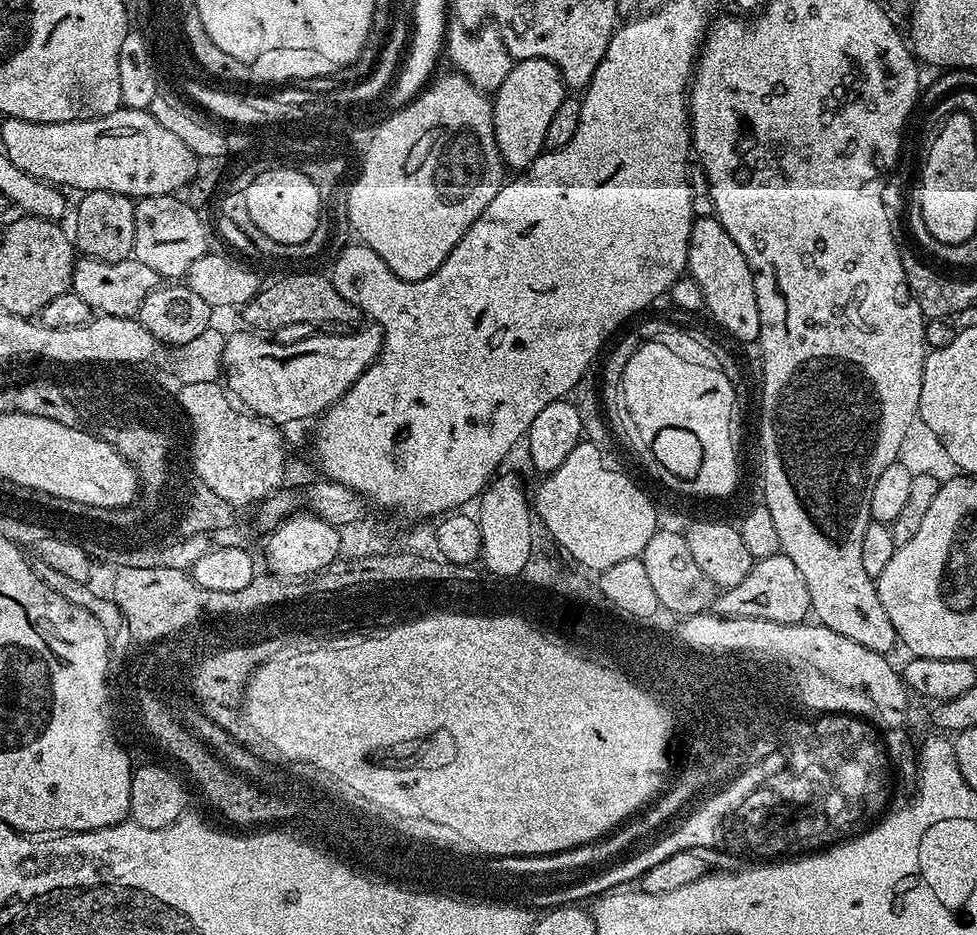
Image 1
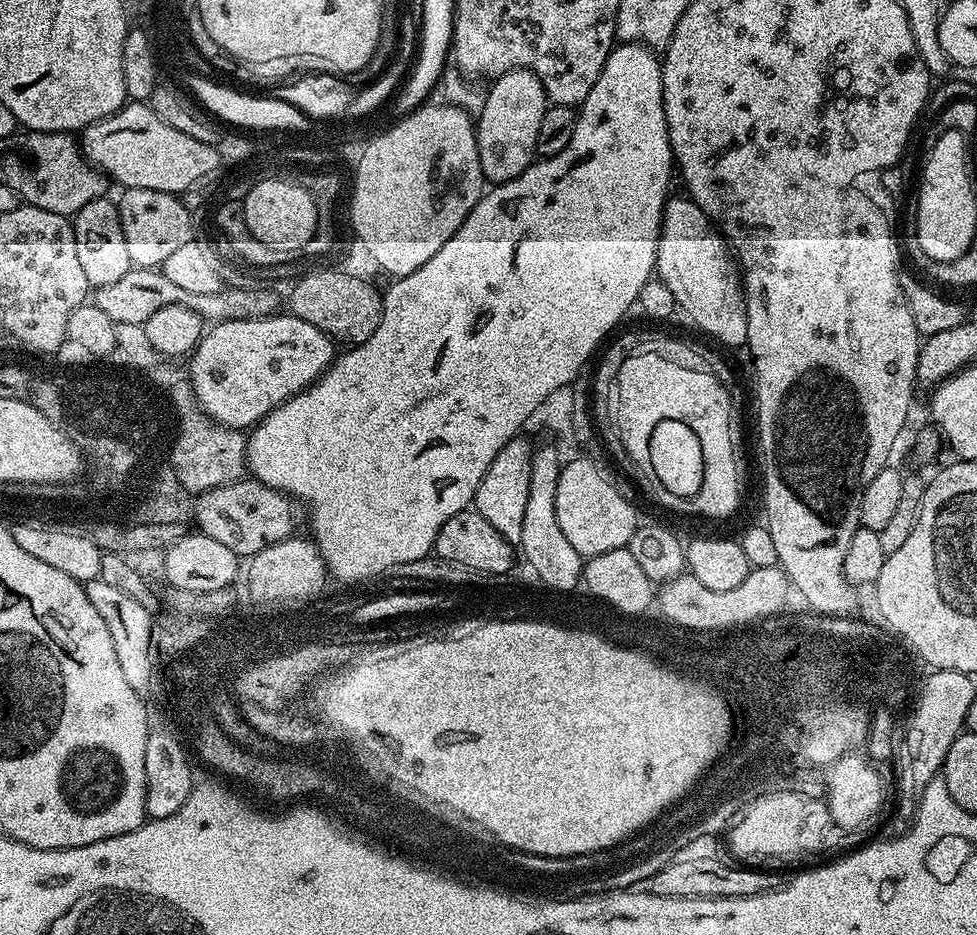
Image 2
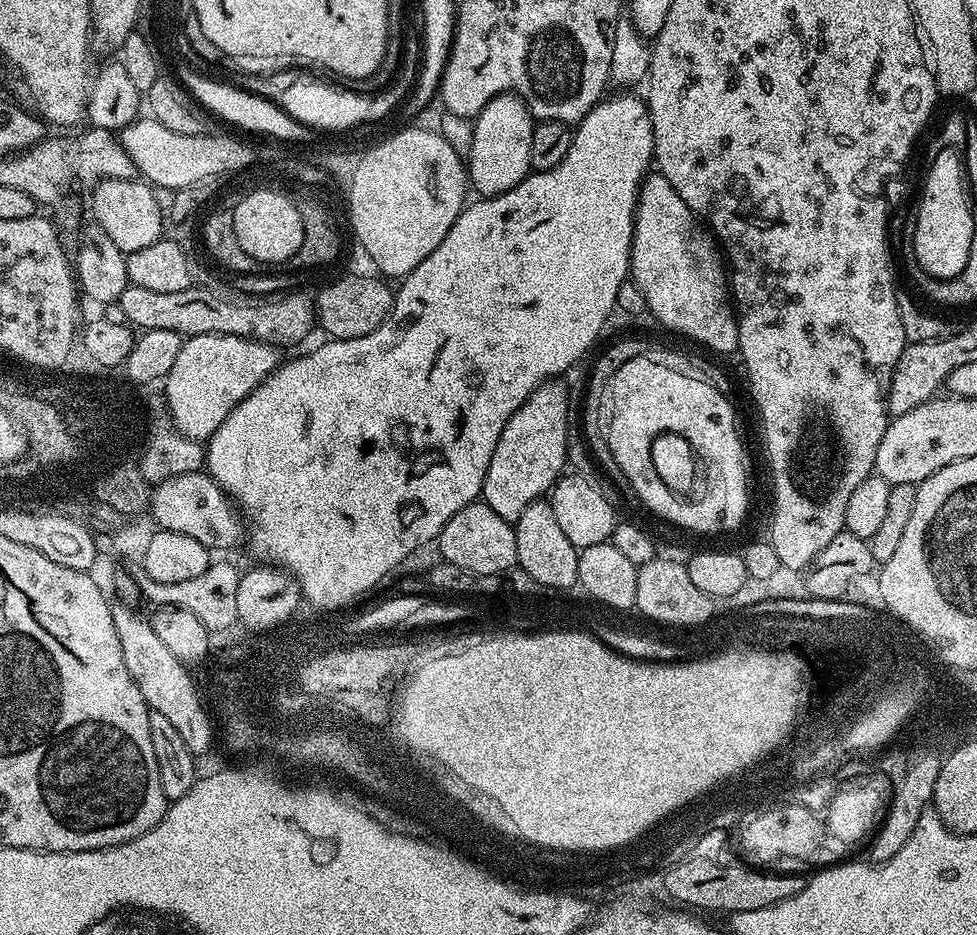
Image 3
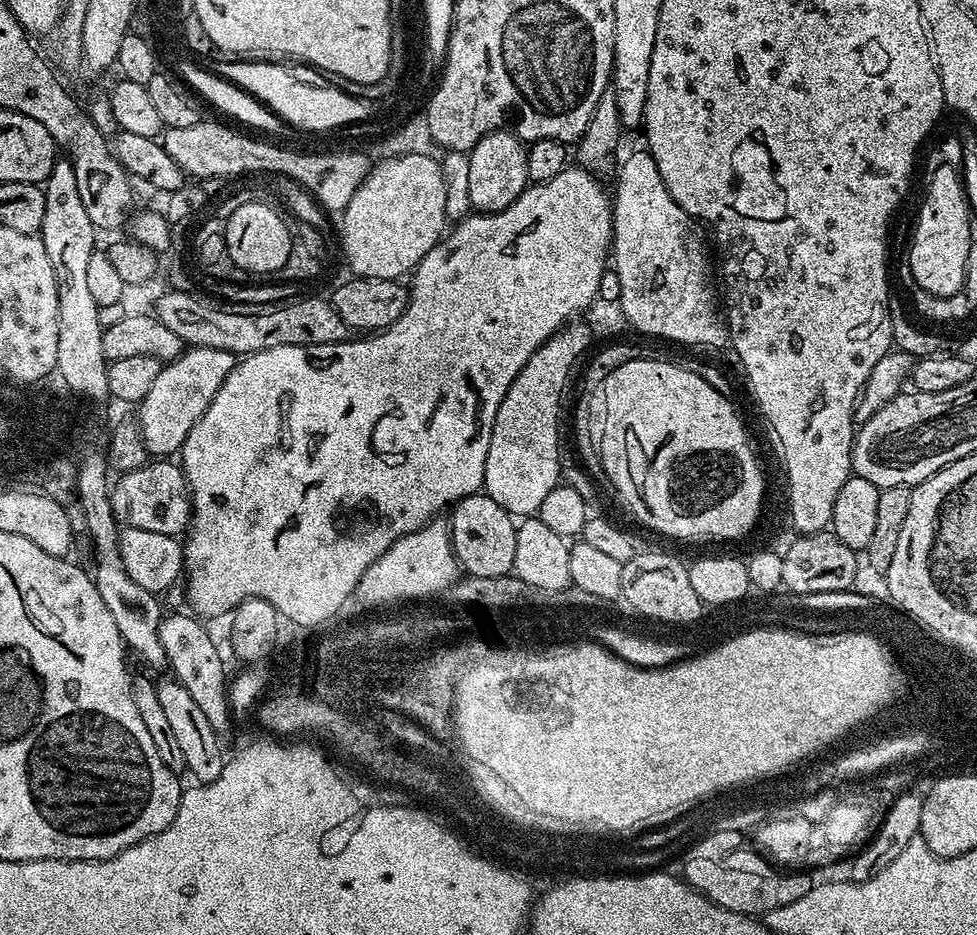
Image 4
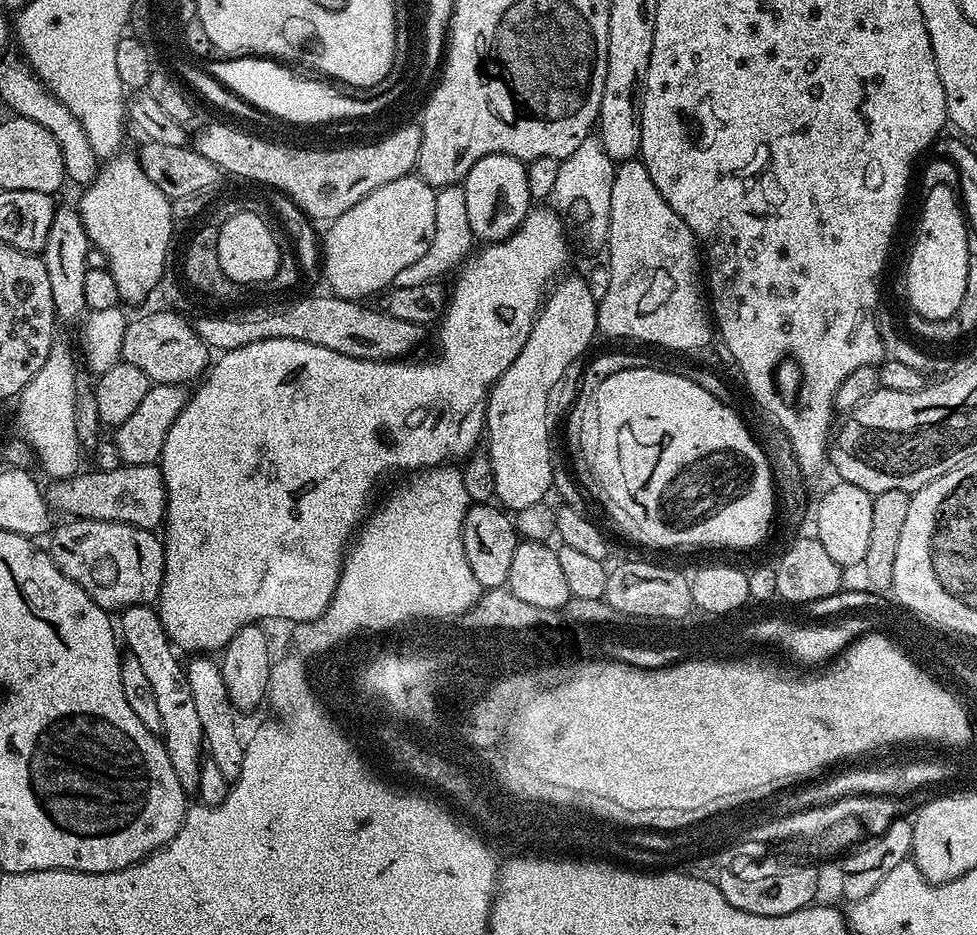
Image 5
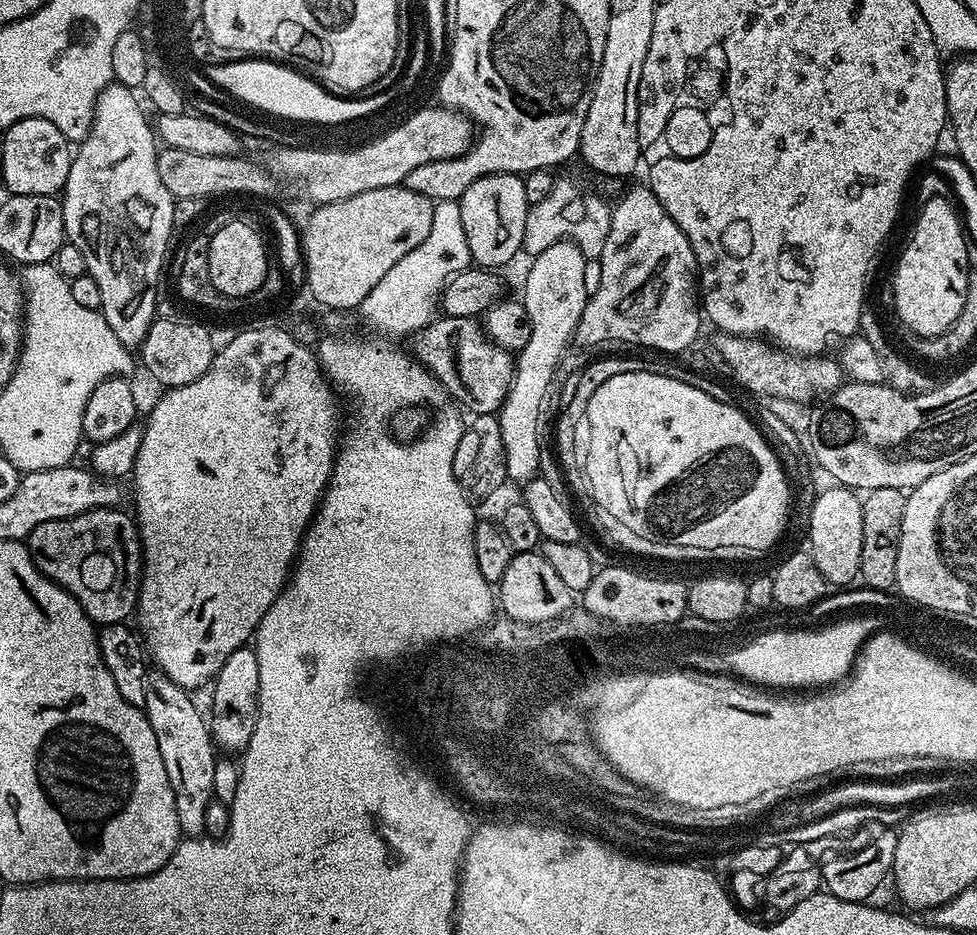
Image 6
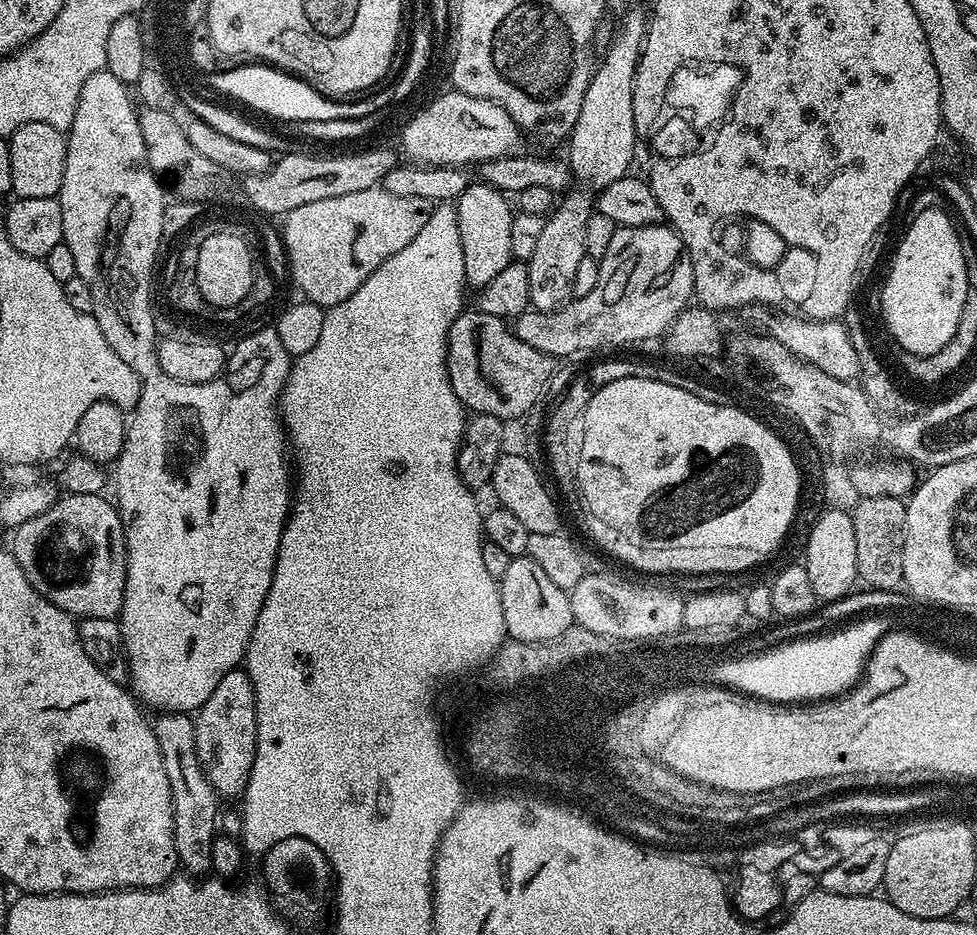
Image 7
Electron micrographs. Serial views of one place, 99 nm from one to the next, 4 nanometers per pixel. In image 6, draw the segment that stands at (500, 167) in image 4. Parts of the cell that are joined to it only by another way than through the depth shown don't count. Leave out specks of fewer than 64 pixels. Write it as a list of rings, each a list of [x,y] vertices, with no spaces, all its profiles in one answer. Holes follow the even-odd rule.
[[[503,172],[478,178],[458,201],[462,210],[462,230],[466,230],[466,246],[473,265],[500,270],[517,255],[521,255],[526,234],[526,186],[517,173]]]

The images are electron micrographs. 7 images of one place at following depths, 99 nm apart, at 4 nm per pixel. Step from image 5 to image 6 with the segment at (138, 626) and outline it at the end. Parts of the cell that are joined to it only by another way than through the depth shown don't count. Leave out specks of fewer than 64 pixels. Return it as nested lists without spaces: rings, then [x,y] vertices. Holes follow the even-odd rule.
[[[152,670],[146,682],[146,702],[143,714],[158,738],[158,750],[165,763],[166,776],[174,791],[175,810],[181,833],[196,838],[205,833],[206,808],[214,799],[214,768],[218,749],[212,738],[209,721],[200,713],[200,708],[191,700],[189,689],[178,686],[165,672]]]

